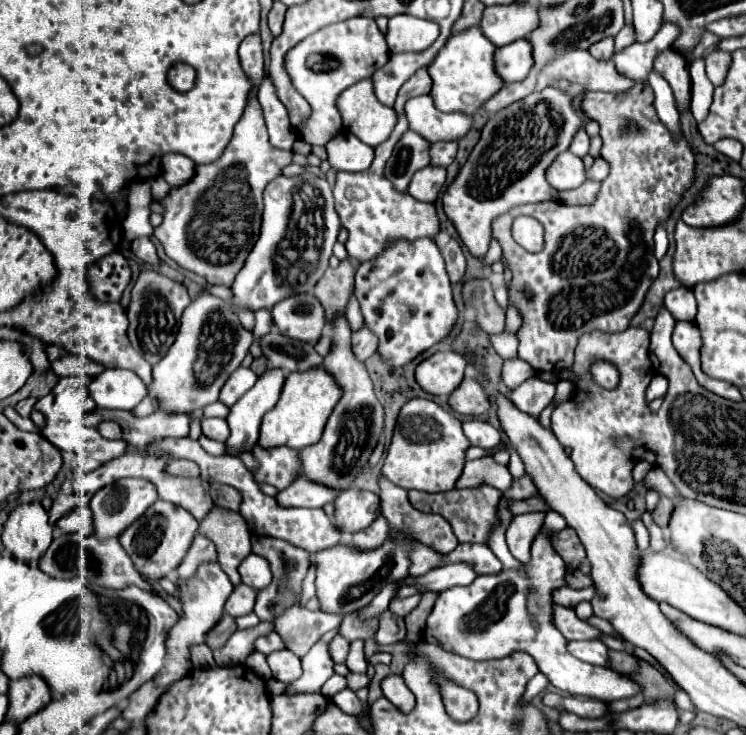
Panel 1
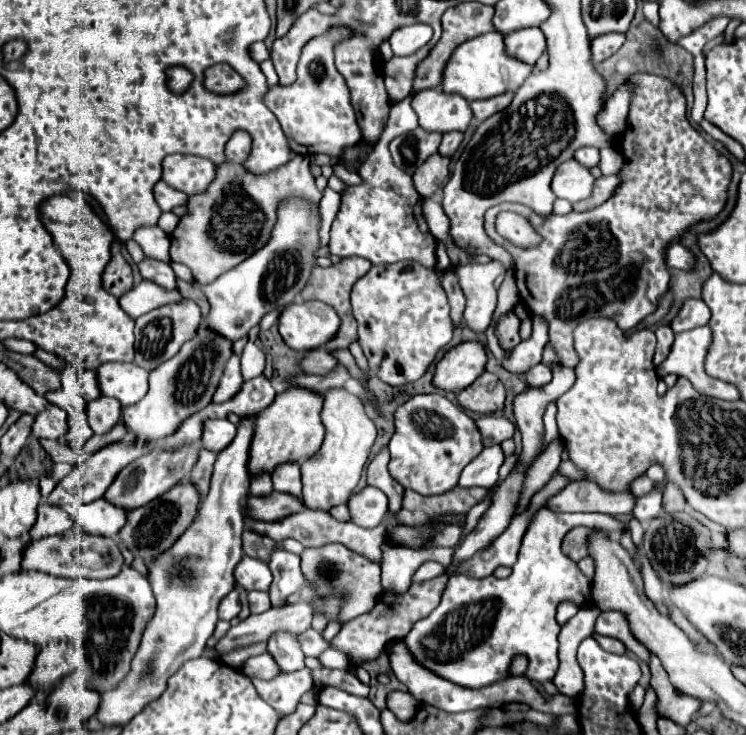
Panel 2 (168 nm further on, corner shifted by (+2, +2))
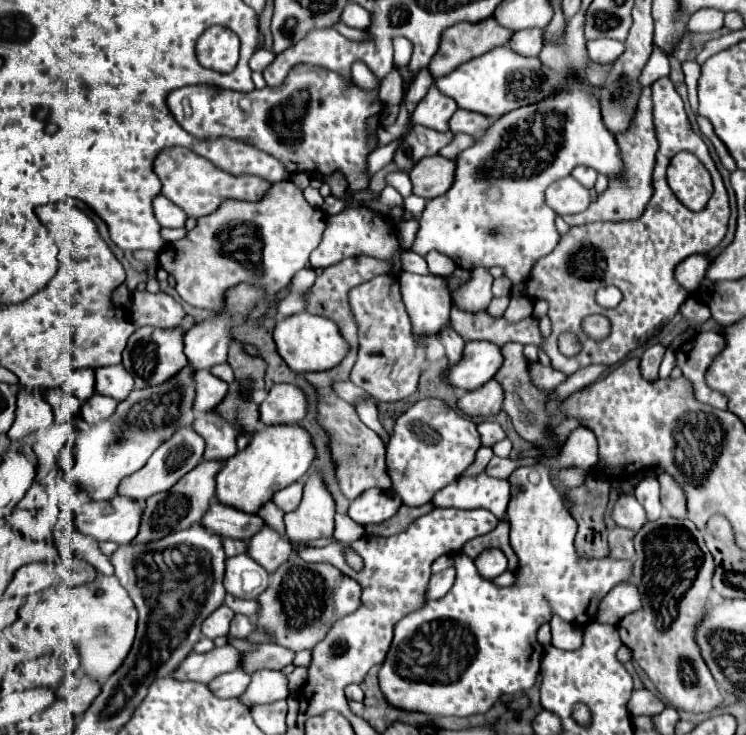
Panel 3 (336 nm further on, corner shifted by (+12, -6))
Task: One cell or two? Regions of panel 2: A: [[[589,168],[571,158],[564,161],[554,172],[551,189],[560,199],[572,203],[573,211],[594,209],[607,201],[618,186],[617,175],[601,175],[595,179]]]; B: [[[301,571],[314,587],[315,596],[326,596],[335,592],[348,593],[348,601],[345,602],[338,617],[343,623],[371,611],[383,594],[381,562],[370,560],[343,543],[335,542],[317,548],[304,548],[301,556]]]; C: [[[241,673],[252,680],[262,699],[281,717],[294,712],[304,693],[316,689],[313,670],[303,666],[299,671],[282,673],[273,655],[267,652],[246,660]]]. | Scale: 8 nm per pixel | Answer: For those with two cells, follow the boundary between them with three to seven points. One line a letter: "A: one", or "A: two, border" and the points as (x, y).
A: two, border (595, 179), (588, 196), (572, 204)
B: one
C: two, border (281, 672), (269, 679), (256, 677), (250, 679)

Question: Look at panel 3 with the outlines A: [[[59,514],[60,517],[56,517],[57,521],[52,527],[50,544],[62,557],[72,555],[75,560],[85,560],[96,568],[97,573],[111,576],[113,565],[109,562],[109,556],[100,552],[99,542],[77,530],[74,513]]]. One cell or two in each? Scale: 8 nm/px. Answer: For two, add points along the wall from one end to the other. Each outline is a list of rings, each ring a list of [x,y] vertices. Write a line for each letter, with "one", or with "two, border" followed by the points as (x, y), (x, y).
A: one

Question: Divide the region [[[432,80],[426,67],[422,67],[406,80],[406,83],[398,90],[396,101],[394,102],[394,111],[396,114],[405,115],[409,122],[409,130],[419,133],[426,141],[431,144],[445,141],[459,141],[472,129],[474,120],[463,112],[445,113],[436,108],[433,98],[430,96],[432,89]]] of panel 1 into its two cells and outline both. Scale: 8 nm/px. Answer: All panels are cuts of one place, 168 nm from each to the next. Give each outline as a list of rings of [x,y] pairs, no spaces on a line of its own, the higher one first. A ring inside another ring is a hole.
[[[422,67],[406,80],[406,83],[398,90],[396,101],[394,102],[394,111],[396,114],[405,112],[405,103],[412,97],[429,94],[432,89],[432,80],[426,67]]]
[[[430,94],[412,97],[405,103],[409,130],[419,133],[431,144],[459,141],[472,129],[474,120],[463,112],[445,113],[436,108]]]

